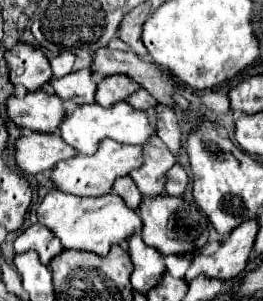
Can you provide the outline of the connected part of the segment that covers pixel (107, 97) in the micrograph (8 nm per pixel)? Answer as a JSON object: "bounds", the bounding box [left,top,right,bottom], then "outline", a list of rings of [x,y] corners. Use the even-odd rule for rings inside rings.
{"bounds":[96,75,138,107],"outline":[[[124,75],[106,77],[106,79],[102,79],[102,81],[98,83],[96,103],[102,105],[102,107],[114,105],[116,101],[124,101],[124,97],[132,95],[136,89],[138,89],[138,85],[136,85],[136,81],[132,81],[130,77],[124,77]]]}

